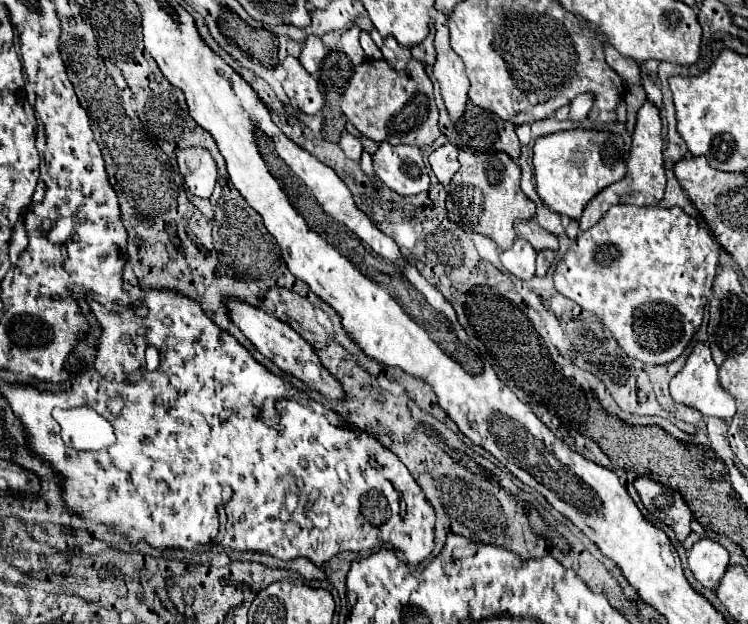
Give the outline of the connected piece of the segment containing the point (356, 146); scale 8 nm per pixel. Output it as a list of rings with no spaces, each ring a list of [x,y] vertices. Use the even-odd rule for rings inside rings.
[[[344,133],[342,135],[342,139],[340,139],[340,147],[344,149],[344,153],[350,157],[350,159],[354,159],[354,161],[360,161],[360,153],[362,153],[362,143],[360,143],[360,139],[356,137],[356,135],[352,135],[352,133]]]

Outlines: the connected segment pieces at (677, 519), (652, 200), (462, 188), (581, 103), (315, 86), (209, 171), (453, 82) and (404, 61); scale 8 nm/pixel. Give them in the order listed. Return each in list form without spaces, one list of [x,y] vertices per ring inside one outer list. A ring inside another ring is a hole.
[[[638,477],[634,481],[634,487],[644,503],[644,507],[662,523],[674,529],[678,541],[684,541],[690,535],[690,521],[692,511],[688,509],[682,495],[674,495],[670,487],[662,483],[654,483],[650,477]]]
[[[646,101],[636,119],[636,129],[632,135],[632,151],[626,161],[626,177],[614,185],[608,185],[602,189],[584,209],[580,217],[580,229],[586,231],[592,225],[596,225],[602,215],[608,211],[610,205],[614,203],[630,203],[630,205],[658,205],[658,201],[664,197],[664,187],[666,187],[666,177],[664,177],[664,141],[662,141],[662,113],[660,109],[652,103]]]
[[[466,151],[458,153],[460,169],[448,185],[446,207],[450,219],[468,233],[482,233],[498,243],[500,249],[510,249],[516,233],[512,229],[516,219],[532,219],[536,205],[524,197],[520,189],[520,167],[502,151]]]
[[[580,93],[580,95],[576,95],[574,101],[572,101],[572,105],[570,105],[570,119],[574,119],[574,121],[584,119],[590,113],[590,109],[592,109],[594,99],[596,97],[592,93]]]
[[[286,57],[282,67],[288,73],[288,77],[282,83],[286,95],[296,103],[300,111],[308,115],[318,113],[324,105],[324,97],[320,93],[318,80],[300,65],[296,57]]]
[[[188,147],[178,153],[178,169],[188,185],[188,189],[202,199],[210,199],[216,181],[218,167],[214,157],[204,147]]]
[[[442,11],[434,15],[436,27],[436,63],[434,63],[434,77],[440,83],[444,99],[468,99],[468,77],[464,69],[464,61],[454,53],[450,47],[450,31],[448,31],[448,17]]]
[[[388,35],[384,39],[382,55],[388,61],[388,65],[392,65],[392,69],[404,69],[404,65],[408,65],[408,61],[412,59],[410,49],[404,47],[404,45],[400,45],[400,43],[396,43],[396,39],[392,35]]]

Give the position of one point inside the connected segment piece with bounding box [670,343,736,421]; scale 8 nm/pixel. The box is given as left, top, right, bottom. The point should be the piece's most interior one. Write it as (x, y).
(697, 385)

